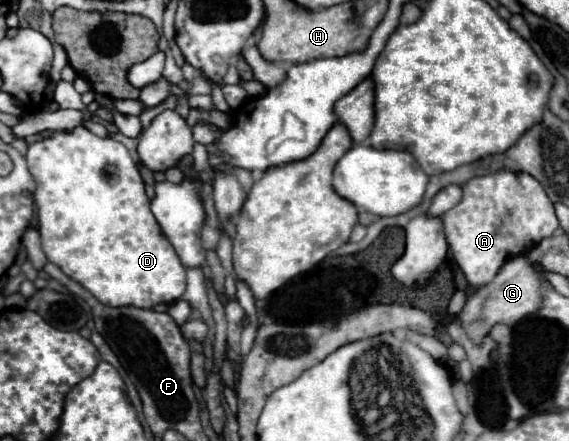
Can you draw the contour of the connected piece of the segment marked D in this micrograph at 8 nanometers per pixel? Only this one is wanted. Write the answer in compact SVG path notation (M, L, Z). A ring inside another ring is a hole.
M83 125L75 127L73 131L57 131L47 139L35 141L29 145L27 151L27 165L29 171L37 183L35 189L35 203L37 203L37 215L39 215L39 233L41 233L41 241L43 241L43 251L47 255L47 259L51 263L55 263L57 267L61 267L61 271L65 275L69 275L71 279L75 279L77 283L81 283L99 303L109 305L109 307L123 307L123 305L133 305L133 307L143 307L143 309L151 309L159 303L171 303L171 301L179 301L181 295L185 293L185 267L179 261L173 245L169 243L169 239L165 239L157 219L153 219L151 207L149 207L149 197L145 195L145 183L141 179L139 167L135 165L135 161L131 159L127 147L123 143L117 143L111 137L97 137L93 135L89 129L85 129Z

